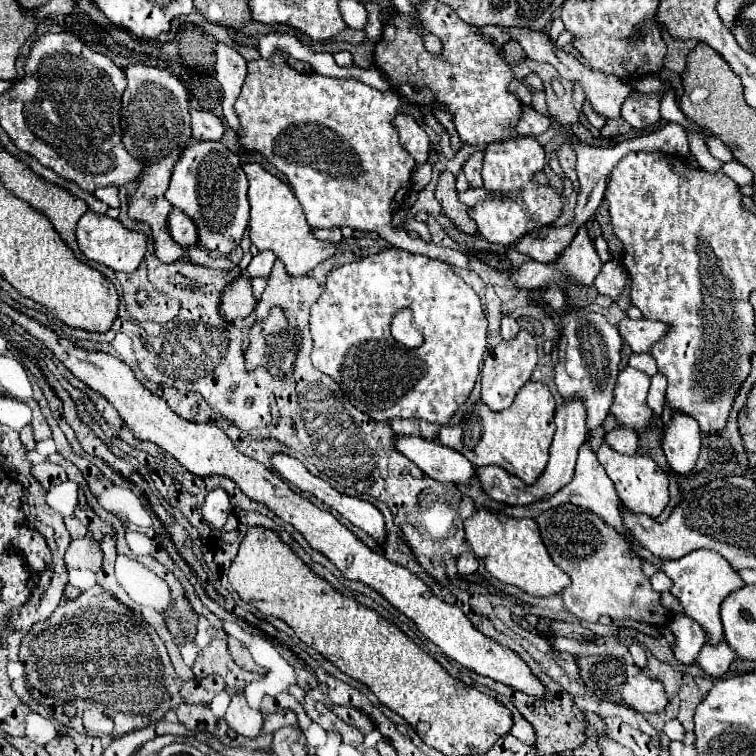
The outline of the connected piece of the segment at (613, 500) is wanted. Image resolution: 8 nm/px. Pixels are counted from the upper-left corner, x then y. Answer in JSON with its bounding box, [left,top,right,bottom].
[504,442,628,534]

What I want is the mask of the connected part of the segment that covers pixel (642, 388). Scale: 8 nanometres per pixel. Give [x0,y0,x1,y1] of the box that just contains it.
[610,368,652,436]

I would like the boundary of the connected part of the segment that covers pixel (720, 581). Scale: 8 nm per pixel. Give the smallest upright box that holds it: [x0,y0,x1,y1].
[632,542,744,642]

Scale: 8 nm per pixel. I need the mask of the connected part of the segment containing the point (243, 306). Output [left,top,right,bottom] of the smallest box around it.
[222,276,256,322]

